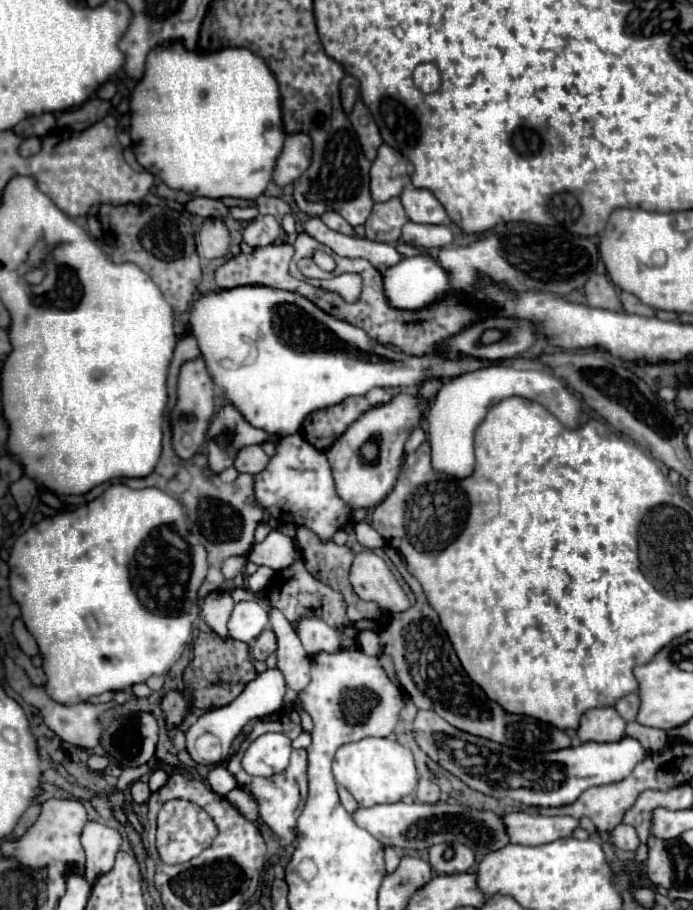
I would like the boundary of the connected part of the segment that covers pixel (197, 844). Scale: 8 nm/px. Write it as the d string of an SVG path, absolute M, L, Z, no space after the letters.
M169 800L163 804L159 818L157 818L157 850L163 862L177 864L187 862L201 854L217 836L217 826L213 824L213 818L197 804L189 800Z

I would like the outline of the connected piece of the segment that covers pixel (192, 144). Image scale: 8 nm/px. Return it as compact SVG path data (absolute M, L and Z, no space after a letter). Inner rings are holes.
M179 40L161 44L161 48L149 52L145 74L131 98L131 142L137 162L169 188L213 200L255 200L273 178L285 136L277 80L261 56L247 48L223 48L199 54L187 50Z

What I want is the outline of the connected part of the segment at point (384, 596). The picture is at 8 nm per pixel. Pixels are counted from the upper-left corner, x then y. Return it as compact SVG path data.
M363 550L355 556L349 580L361 600L373 600L387 612L405 612L411 606L385 560L371 550Z

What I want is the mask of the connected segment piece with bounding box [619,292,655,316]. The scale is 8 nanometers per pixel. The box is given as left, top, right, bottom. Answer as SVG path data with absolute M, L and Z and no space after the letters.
M621 292L621 302L623 302L623 308L629 312L629 314L639 314L639 316L655 316L655 310L651 306L645 306L641 300L637 300L637 296L629 294L629 292Z

